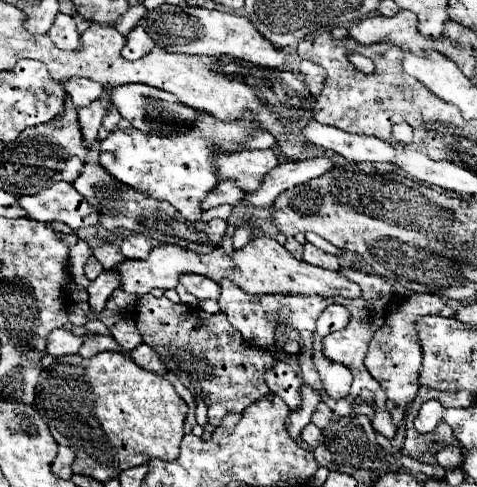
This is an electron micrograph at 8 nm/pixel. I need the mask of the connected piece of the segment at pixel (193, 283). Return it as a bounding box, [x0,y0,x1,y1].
[180,273,220,299]

